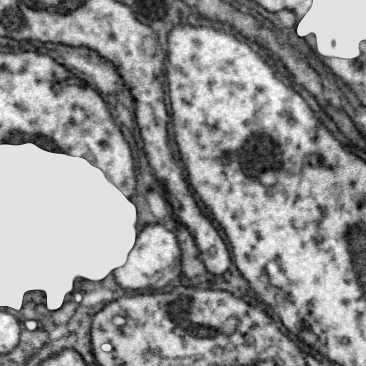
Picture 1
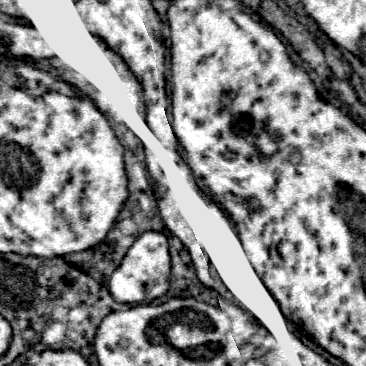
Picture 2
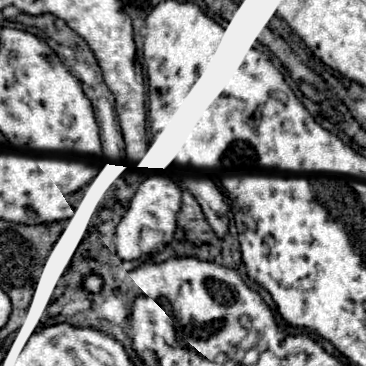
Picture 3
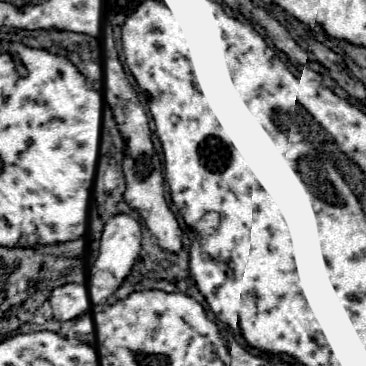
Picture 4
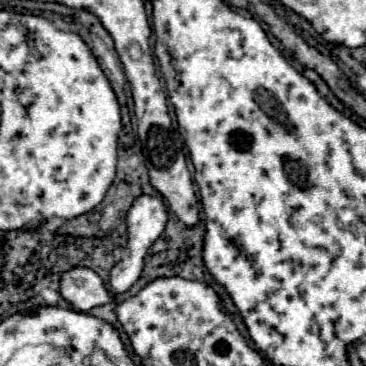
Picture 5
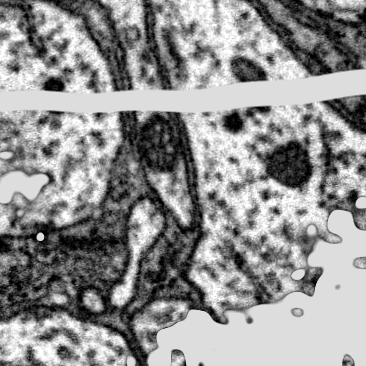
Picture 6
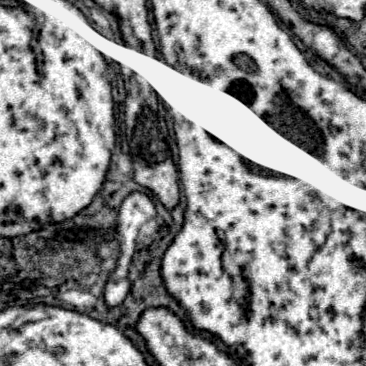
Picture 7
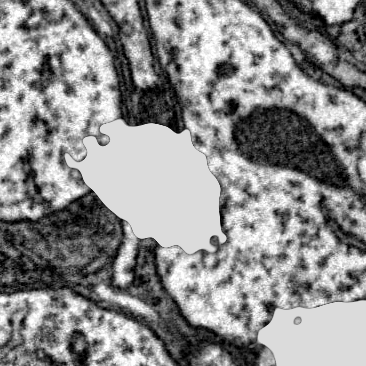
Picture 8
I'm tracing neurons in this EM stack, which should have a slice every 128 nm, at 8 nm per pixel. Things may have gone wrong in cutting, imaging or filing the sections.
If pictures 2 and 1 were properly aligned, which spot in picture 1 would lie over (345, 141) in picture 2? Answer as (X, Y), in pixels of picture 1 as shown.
(339, 159)

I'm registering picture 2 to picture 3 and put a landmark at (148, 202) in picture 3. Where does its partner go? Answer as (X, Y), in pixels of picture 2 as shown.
(142, 250)

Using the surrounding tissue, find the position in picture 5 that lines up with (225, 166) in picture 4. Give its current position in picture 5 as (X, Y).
(252, 153)

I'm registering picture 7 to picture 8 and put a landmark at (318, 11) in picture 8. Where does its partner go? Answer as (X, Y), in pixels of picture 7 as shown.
(323, 3)

